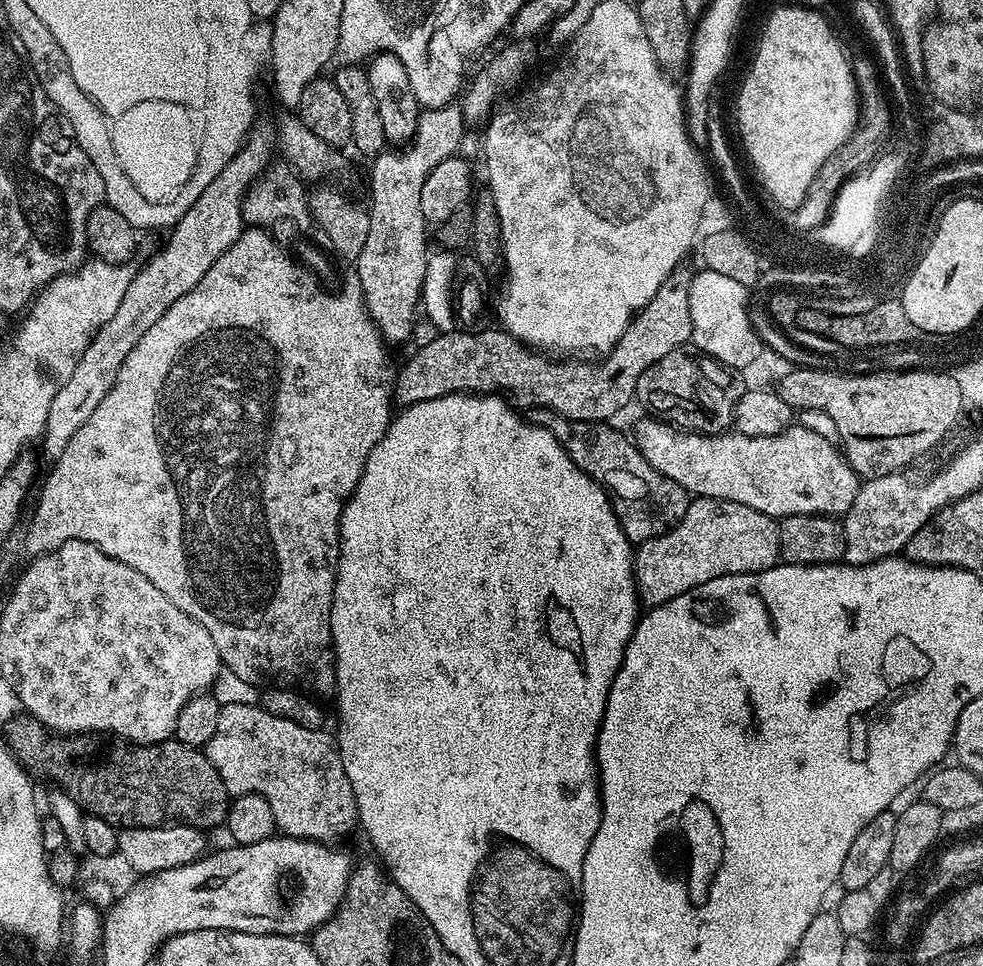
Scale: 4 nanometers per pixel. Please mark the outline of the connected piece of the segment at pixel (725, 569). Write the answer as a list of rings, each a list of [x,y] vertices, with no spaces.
[[[705,496],[693,499],[688,505],[686,514],[678,526],[674,526],[666,534],[658,538],[650,538],[635,549],[636,590],[648,608],[657,608],[678,594],[694,591],[702,582],[710,582],[710,578],[722,578],[730,574],[743,572],[761,572],[774,567],[780,560],[780,543],[778,534],[780,525],[775,519],[758,510],[750,510],[750,506],[742,506],[742,502],[730,502]]]

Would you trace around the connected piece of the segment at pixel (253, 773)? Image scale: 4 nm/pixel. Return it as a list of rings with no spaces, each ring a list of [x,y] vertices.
[[[259,703],[252,705],[226,705],[218,714],[218,730],[206,745],[206,755],[218,770],[229,797],[250,794],[261,795],[273,810],[275,827],[283,835],[298,837],[300,840],[316,840],[333,843],[346,835],[358,822],[357,803],[354,802],[353,787],[346,778],[335,735],[322,728],[308,728],[295,725],[290,719],[270,714]]]

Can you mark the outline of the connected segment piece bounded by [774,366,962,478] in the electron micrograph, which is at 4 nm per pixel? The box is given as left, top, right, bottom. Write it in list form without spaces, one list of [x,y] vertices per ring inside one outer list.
[[[822,367],[791,369],[774,391],[793,410],[822,410],[838,426],[839,447],[848,465],[861,478],[888,476],[924,456],[961,419],[960,394],[945,376],[890,376],[877,380],[844,380],[822,373]]]

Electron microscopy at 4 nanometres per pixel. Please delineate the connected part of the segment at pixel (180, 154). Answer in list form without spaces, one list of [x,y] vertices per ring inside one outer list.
[[[153,97],[145,98],[128,114],[118,114],[116,120],[108,122],[107,134],[114,134],[126,170],[148,198],[168,200],[168,196],[180,196],[192,184],[188,176],[196,168],[196,152],[206,152],[204,146],[196,148],[196,144],[208,136],[208,112],[212,108],[190,108],[183,102]]]

